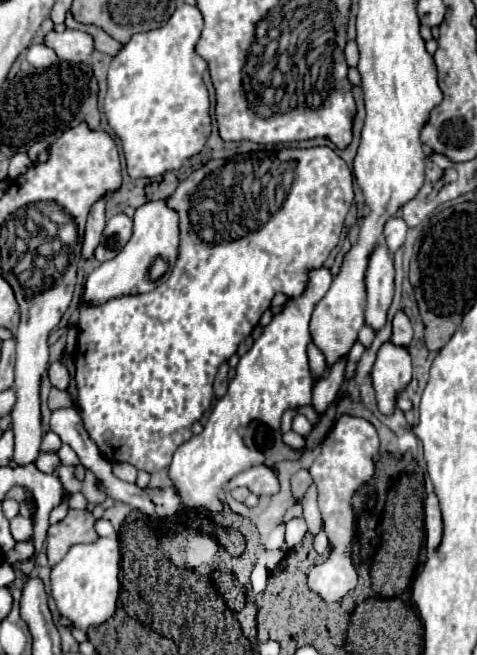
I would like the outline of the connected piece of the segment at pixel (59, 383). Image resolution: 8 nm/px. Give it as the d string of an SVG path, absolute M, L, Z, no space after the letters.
M54 362L54 364L50 364L50 368L48 368L48 376L50 376L52 386L58 388L58 390L66 390L68 384L70 384L70 372L68 372L68 368L66 368L62 362Z

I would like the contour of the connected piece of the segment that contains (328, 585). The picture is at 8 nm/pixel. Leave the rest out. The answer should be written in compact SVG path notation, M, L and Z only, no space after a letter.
M342 414L328 436L322 442L322 452L310 466L310 474L318 488L318 506L324 520L324 532L330 542L330 554L324 564L318 564L308 574L308 588L316 592L324 602L332 604L342 600L358 584L358 570L352 564L352 542L358 538L356 512L352 508L352 496L372 480L374 454L380 450L380 438L372 422L366 418Z

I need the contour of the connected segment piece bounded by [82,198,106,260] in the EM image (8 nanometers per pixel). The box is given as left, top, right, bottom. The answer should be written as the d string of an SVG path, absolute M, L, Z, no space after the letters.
M100 198L88 214L88 222L86 222L86 234L84 234L84 242L82 242L82 258L90 258L100 242L100 236L104 232L106 226L106 216L104 216L104 198Z

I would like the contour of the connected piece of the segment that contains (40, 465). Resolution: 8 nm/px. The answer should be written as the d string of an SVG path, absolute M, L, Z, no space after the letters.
M42 452L40 458L38 458L38 462L36 462L36 468L38 468L40 472L44 472L44 474L52 474L58 464L60 464L58 454L44 454L44 452Z

